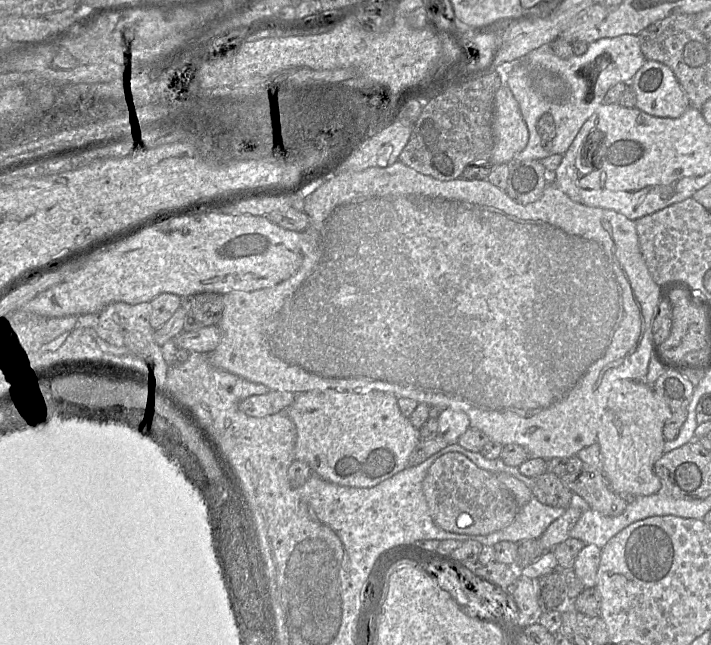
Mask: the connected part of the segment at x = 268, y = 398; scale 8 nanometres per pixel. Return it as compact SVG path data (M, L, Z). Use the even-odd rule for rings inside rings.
M270 390L263 395L250 396L239 404L239 409L252 417L264 417L276 414L288 408L295 399L295 394L287 391Z

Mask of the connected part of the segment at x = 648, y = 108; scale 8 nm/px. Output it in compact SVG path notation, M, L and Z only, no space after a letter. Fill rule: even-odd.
M647 60L629 83L636 94L636 108L655 117L678 118L688 108L688 98L672 70Z

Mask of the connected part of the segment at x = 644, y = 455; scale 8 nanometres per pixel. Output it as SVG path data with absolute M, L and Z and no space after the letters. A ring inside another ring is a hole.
M620 379L613 382L597 443L601 454L600 470L615 493L631 499L663 491L653 468L664 453L663 427L671 415L670 407L645 381Z

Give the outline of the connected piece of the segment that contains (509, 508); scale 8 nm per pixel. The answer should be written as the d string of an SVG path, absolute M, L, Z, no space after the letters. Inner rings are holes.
M457 452L434 461L423 480L423 492L434 523L452 533L487 535L499 531L514 521L520 509L513 494L493 472L479 468Z

